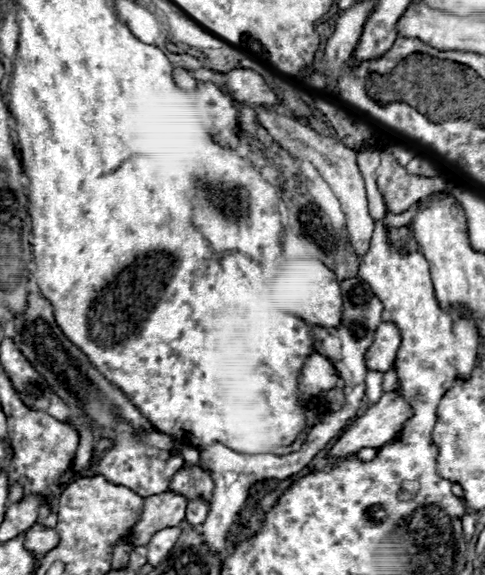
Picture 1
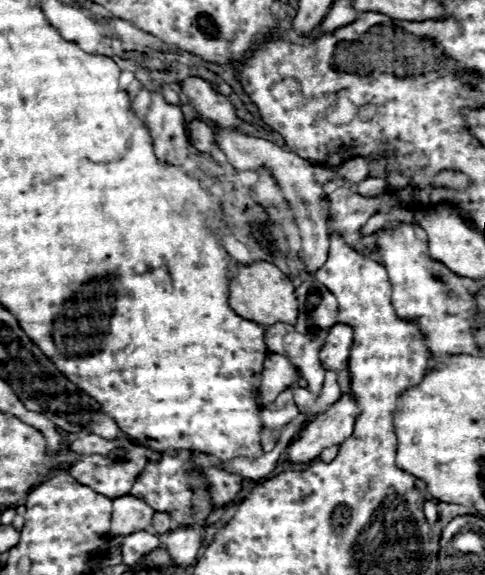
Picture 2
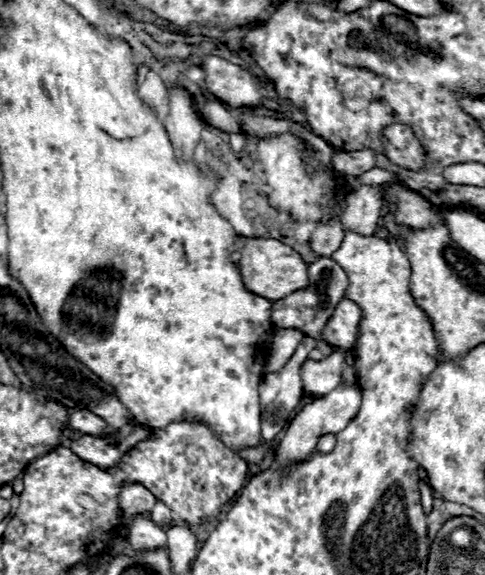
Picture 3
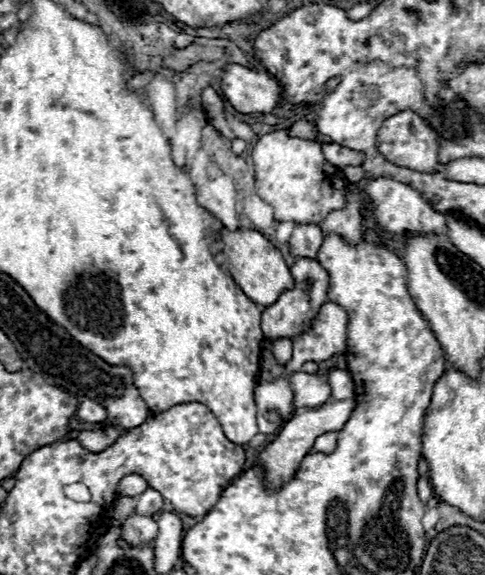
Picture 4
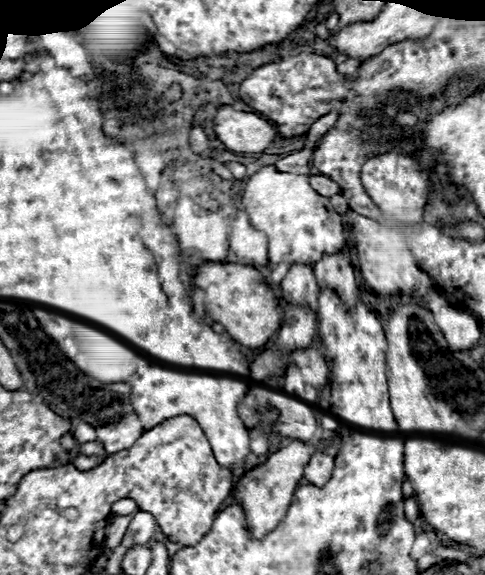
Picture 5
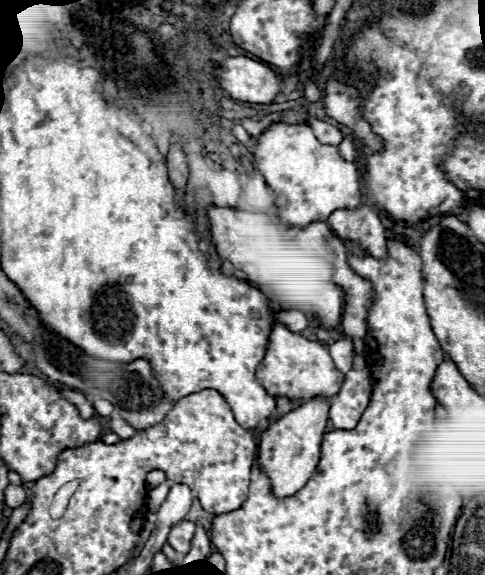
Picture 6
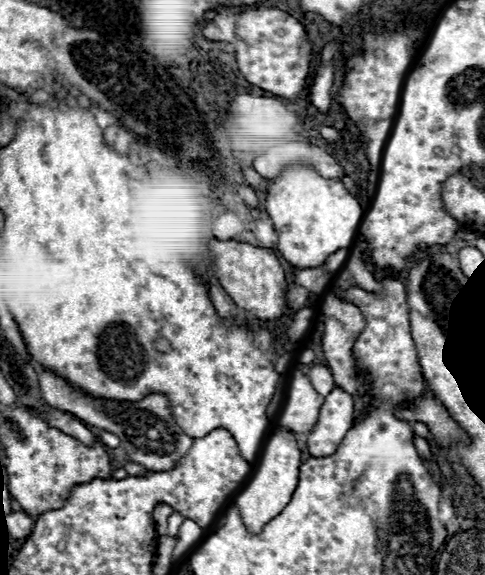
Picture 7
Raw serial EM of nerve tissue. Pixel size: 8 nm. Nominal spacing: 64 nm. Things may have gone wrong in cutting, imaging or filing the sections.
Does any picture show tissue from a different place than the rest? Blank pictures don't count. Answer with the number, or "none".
none

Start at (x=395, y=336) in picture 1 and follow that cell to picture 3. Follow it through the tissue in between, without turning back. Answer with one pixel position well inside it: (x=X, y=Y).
(x=343, y=329)

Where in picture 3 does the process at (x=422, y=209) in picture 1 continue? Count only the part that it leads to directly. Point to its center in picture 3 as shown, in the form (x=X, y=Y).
(x=467, y=306)

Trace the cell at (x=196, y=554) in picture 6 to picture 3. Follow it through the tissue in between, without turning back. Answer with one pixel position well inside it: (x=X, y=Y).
(x=182, y=543)

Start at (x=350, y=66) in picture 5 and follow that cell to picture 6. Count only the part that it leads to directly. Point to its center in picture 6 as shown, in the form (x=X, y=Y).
(x=326, y=2)

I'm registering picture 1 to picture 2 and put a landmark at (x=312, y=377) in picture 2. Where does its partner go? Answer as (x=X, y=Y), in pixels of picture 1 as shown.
(x=351, y=378)

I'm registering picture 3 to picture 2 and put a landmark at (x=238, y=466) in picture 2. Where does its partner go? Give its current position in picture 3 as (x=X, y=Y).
(x=240, y=453)

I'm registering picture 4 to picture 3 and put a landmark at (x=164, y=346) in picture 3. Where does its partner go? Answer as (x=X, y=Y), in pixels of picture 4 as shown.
(x=175, y=341)

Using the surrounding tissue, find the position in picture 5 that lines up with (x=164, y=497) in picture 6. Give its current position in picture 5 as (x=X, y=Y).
(x=127, y=526)

